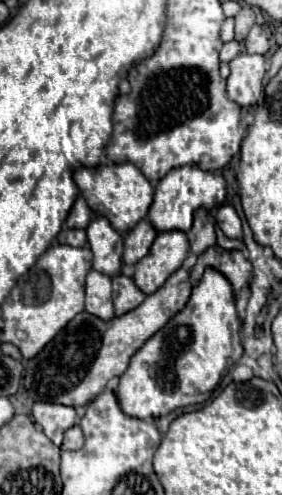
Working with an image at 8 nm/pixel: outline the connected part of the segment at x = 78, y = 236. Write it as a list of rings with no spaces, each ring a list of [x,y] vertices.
[[[63,229],[59,235],[59,241],[71,247],[85,247],[87,235],[85,235],[85,229]]]

